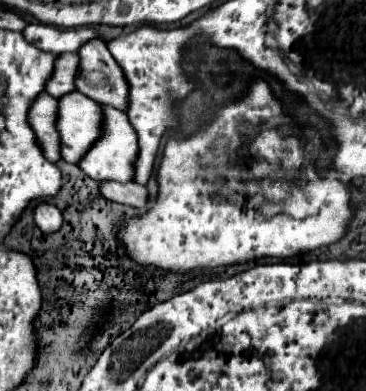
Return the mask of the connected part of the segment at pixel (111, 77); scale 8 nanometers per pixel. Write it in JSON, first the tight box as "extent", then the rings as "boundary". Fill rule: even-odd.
{"extent":[74,38,128,110],"boundary":[[[92,38],[86,46],[78,48],[78,58],[80,64],[74,76],[76,90],[100,104],[126,110],[128,84],[106,44],[100,38]]]}

